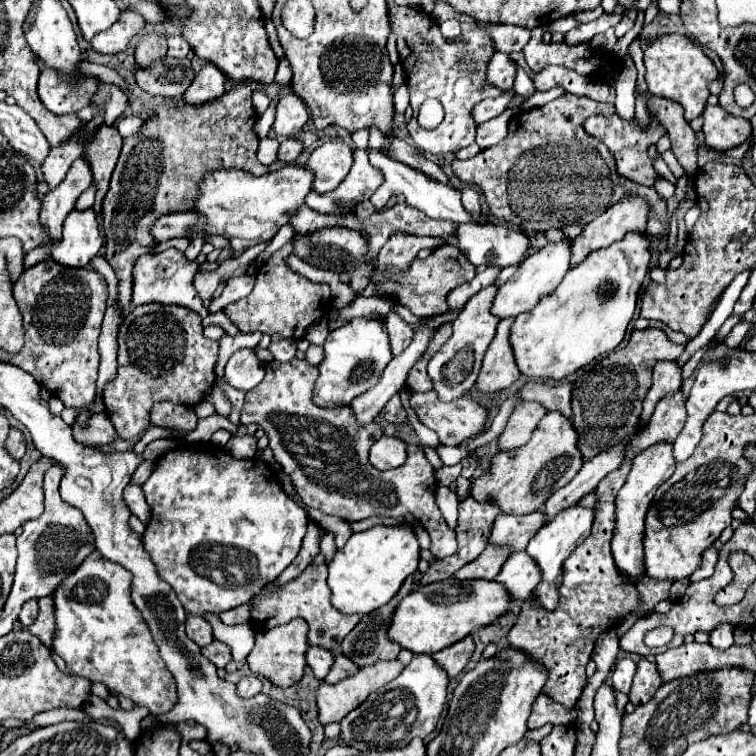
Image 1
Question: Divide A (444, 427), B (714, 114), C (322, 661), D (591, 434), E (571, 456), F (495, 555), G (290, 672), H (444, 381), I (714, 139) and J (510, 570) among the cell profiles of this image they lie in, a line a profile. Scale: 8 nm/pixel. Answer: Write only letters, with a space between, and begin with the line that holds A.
A
B I
C
D
E
F
G
H
J

